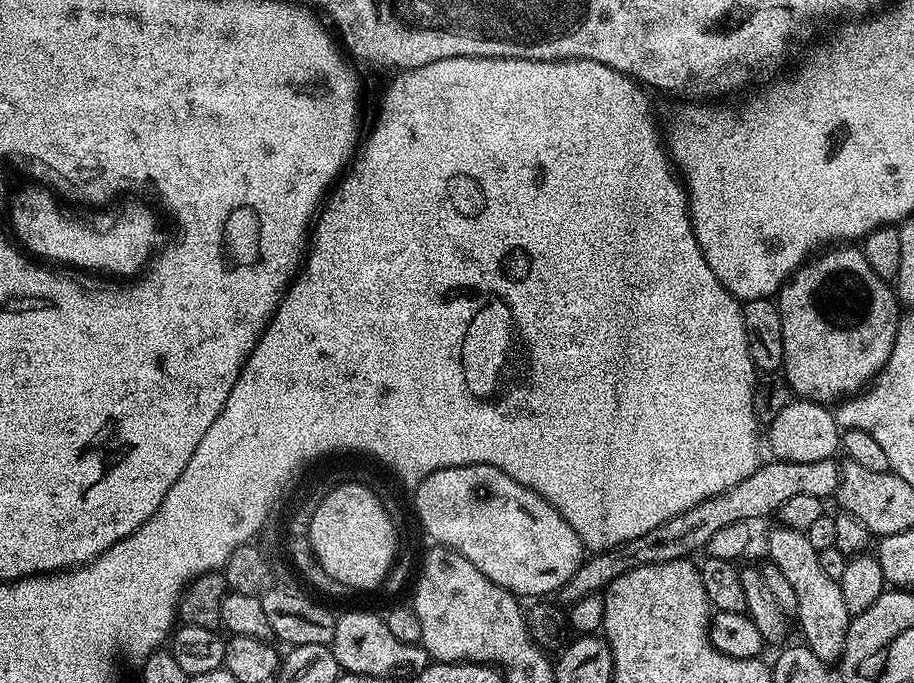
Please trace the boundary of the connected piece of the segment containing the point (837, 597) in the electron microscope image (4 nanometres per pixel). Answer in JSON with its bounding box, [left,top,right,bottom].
[767,526,850,666]

